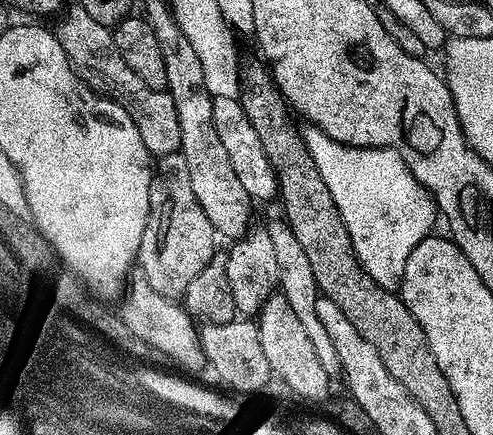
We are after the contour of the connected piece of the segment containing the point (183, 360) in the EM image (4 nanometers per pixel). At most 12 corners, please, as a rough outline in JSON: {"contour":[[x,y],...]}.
{"contour":[[140,272],[119,310],[127,328],[185,370],[207,363],[199,326]]}

